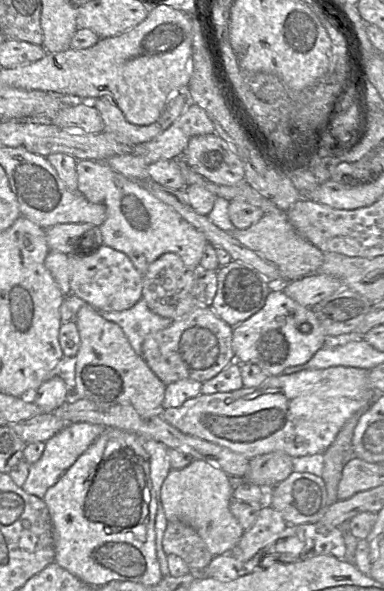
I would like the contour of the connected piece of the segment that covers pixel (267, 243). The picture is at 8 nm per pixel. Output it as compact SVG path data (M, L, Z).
M286 212L266 213L249 228L227 232L247 248L255 251L272 262L282 274L282 281L292 281L316 272L322 262L324 253L303 238L290 224Z

